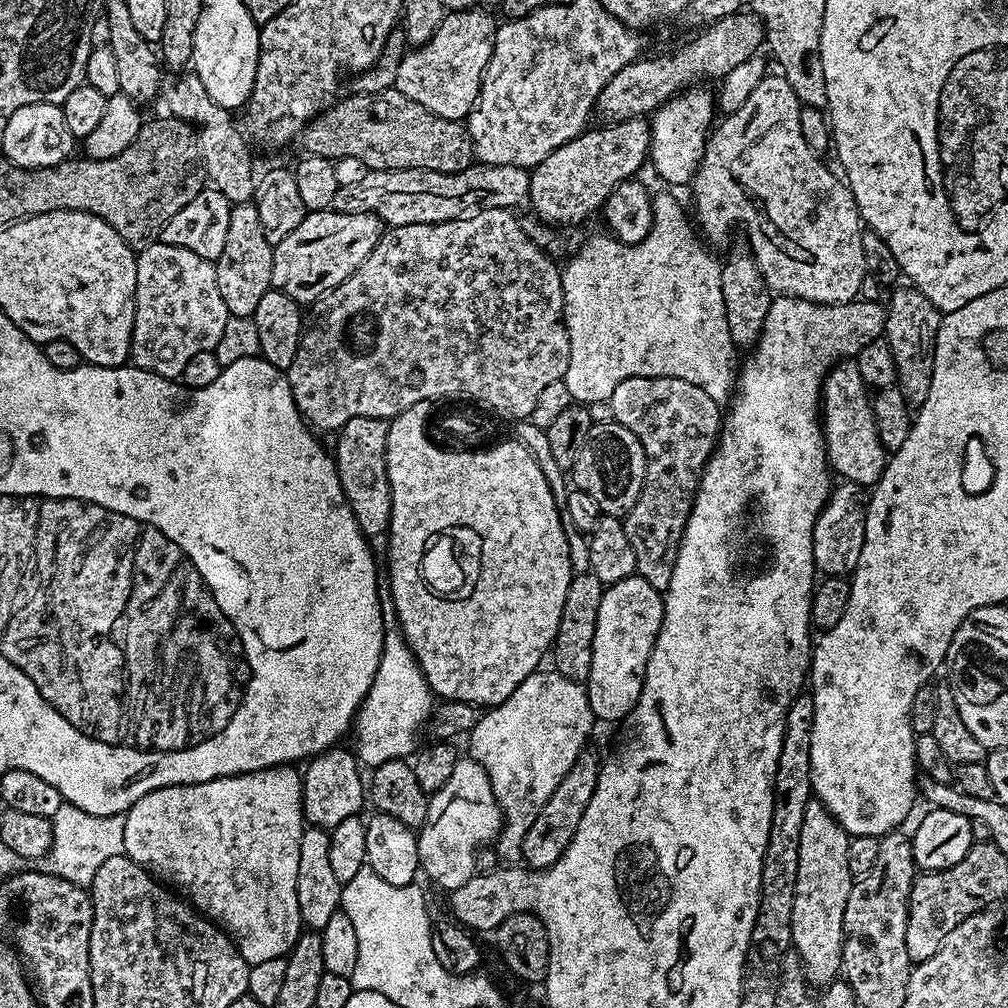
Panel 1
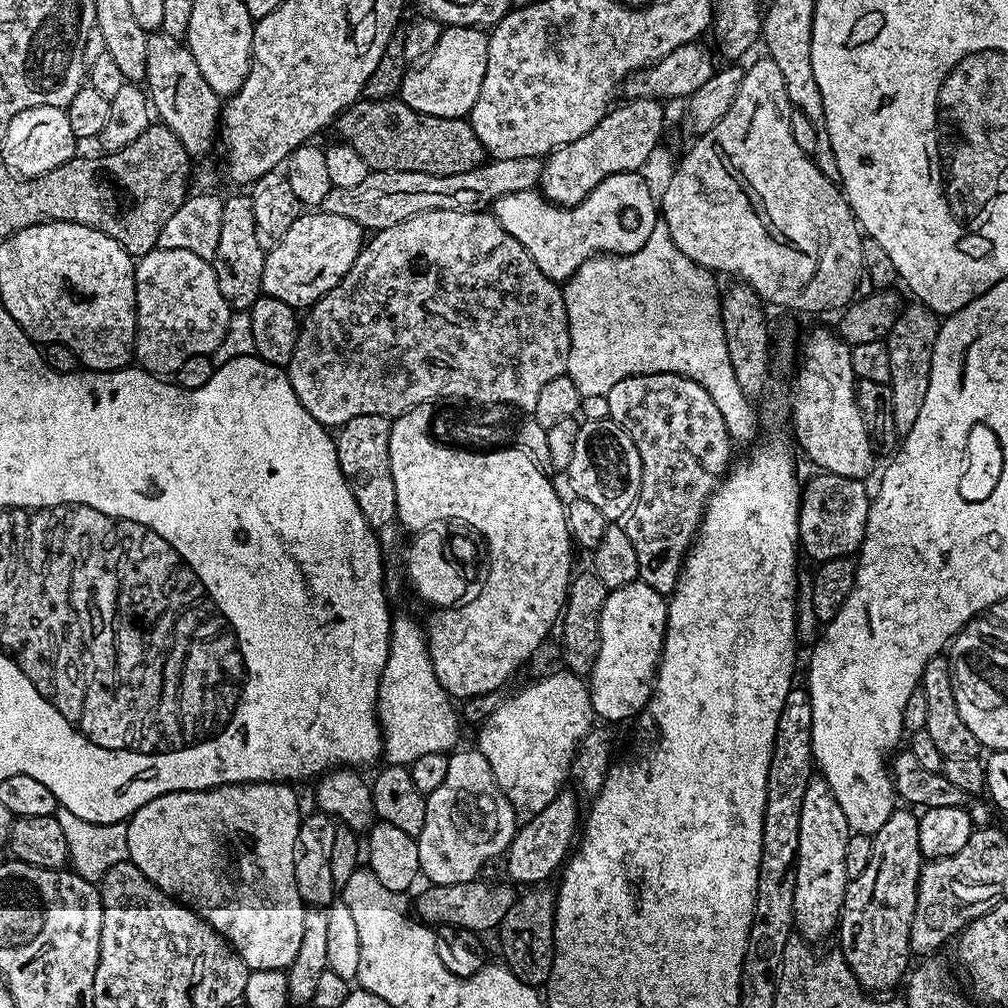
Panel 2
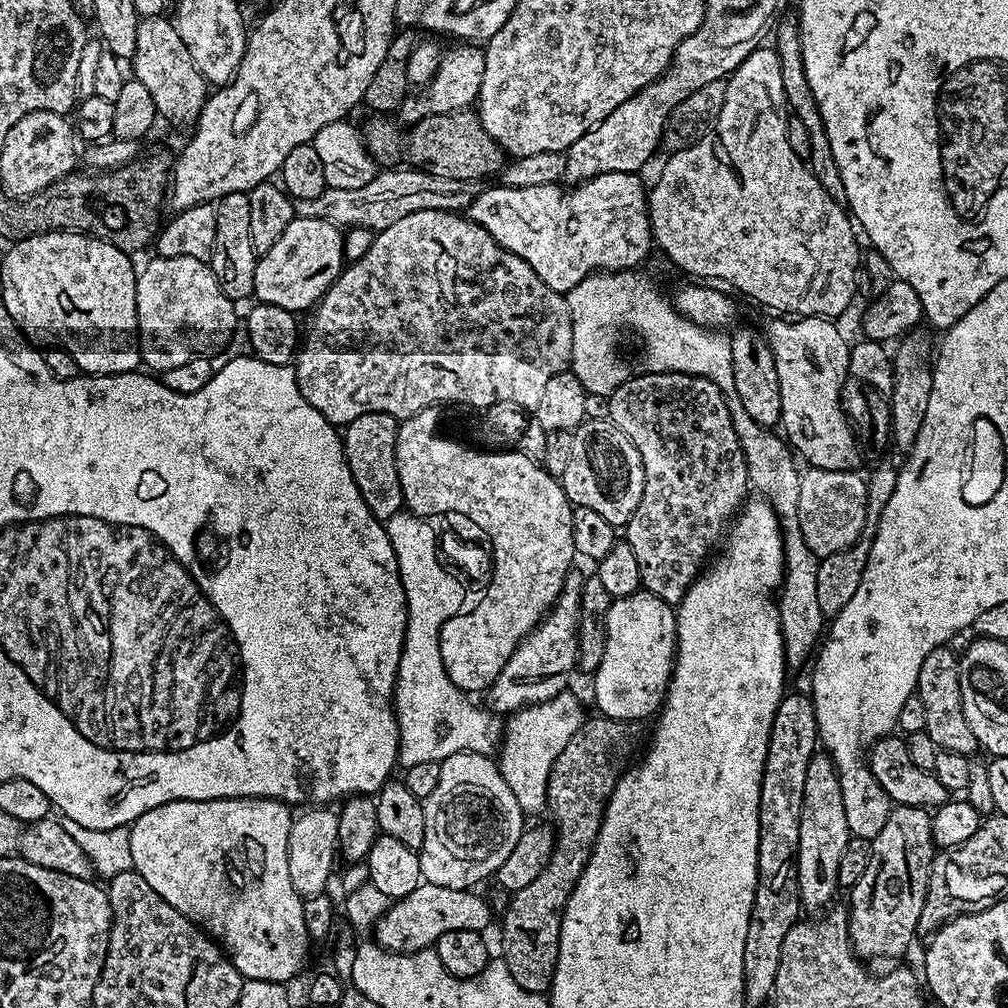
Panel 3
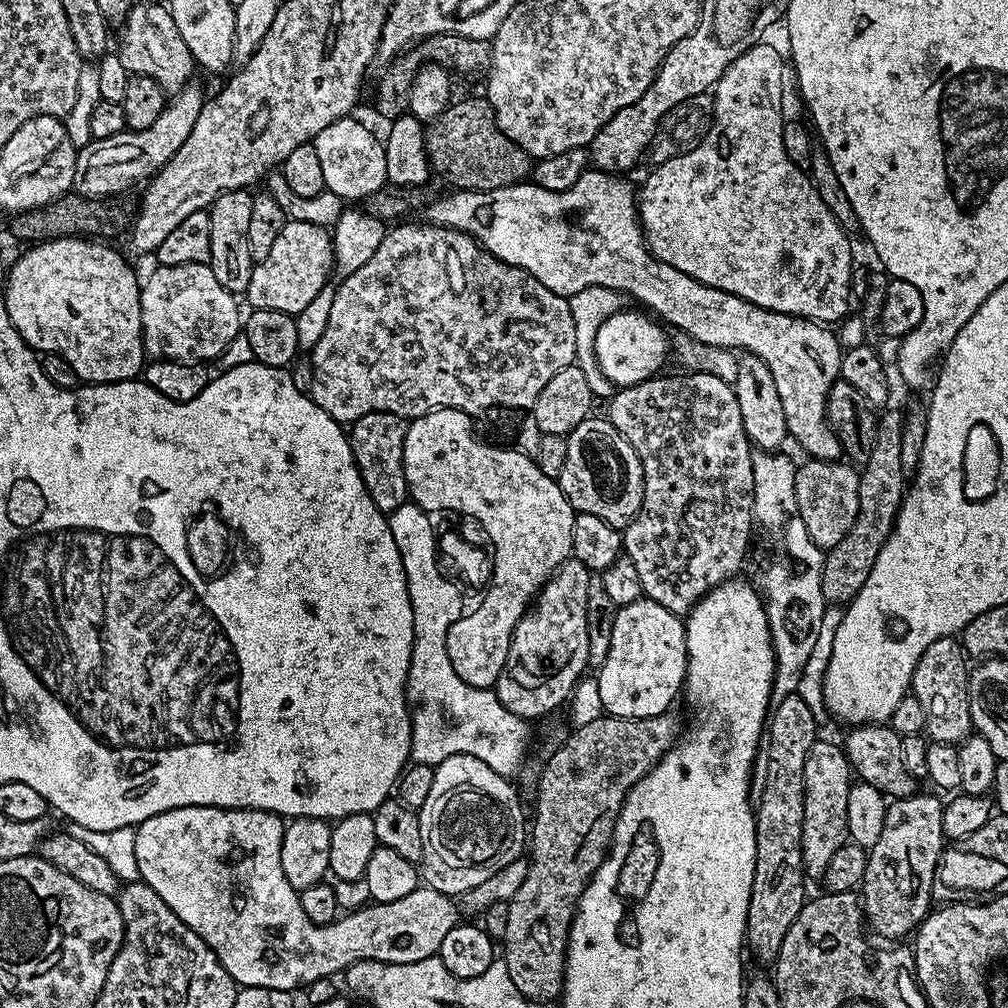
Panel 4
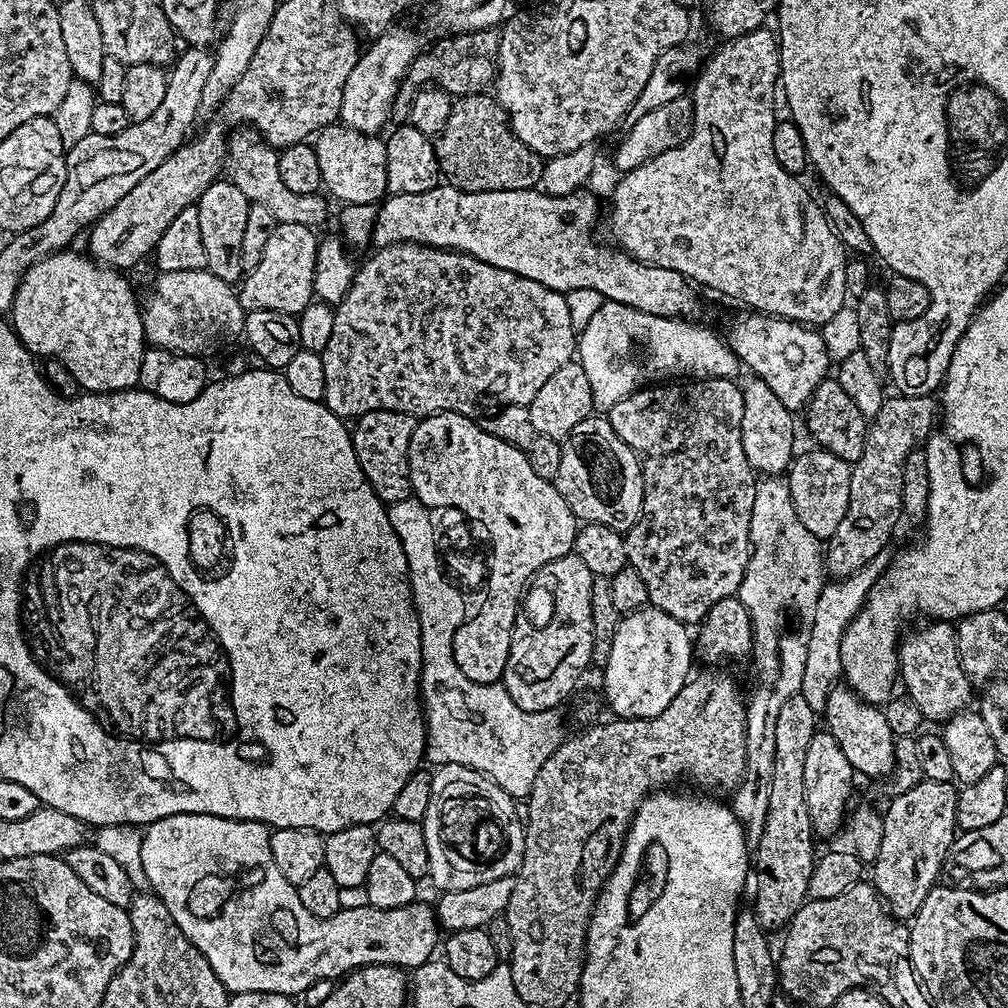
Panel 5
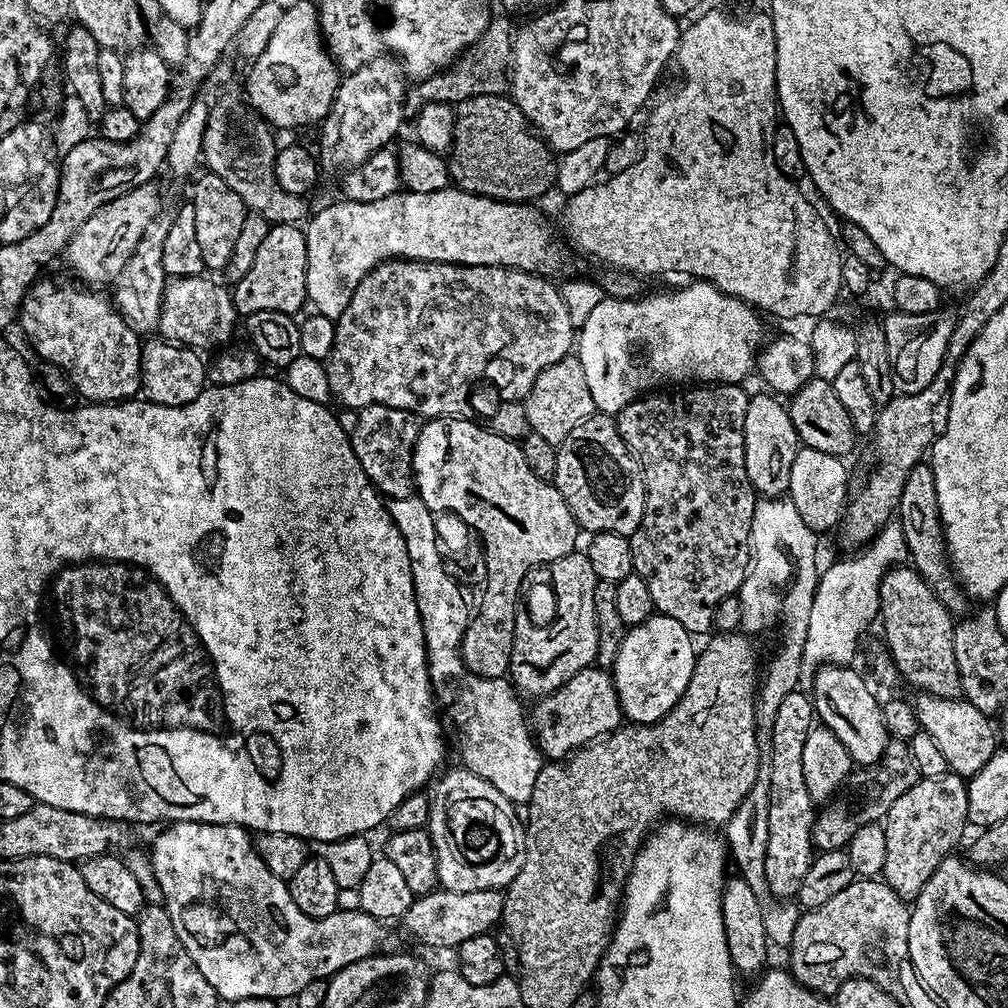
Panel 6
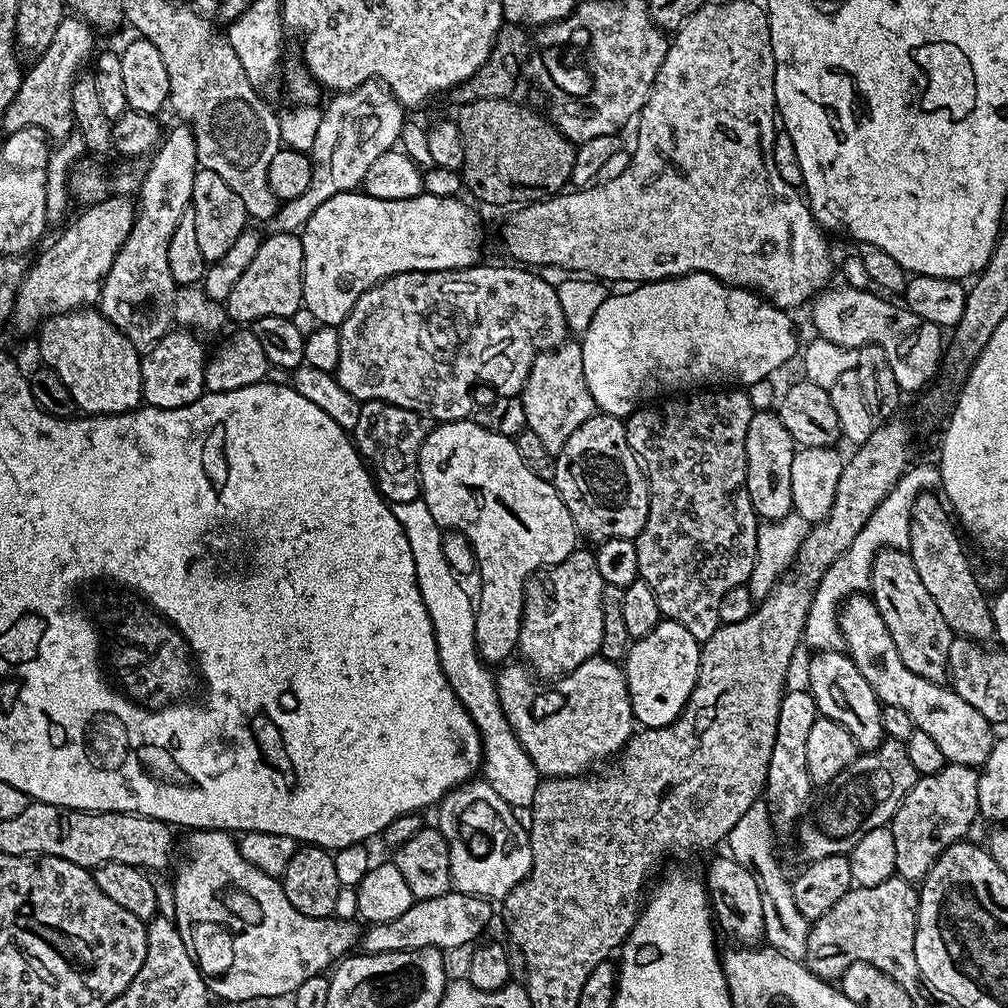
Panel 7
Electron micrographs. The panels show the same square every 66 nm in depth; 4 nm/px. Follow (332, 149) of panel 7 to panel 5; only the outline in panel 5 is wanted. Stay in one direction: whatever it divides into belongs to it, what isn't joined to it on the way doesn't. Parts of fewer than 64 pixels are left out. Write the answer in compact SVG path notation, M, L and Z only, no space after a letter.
M393 26L381 32L379 36L371 41L372 45L365 47L356 60L354 70L350 70L350 78L346 78L346 86L342 90L342 106L340 107L339 123L346 128L353 128L355 132L365 134L376 134L381 130L384 123L389 123L392 115L392 103L396 97L396 91L400 88L400 81L403 80L408 68L416 61L417 56L422 51L420 36L416 32L411 32L408 28Z

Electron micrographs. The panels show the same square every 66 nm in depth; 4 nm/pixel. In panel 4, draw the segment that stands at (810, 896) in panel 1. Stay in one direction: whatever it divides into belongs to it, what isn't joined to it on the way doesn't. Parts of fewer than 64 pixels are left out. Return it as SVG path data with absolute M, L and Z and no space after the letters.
M817 738L810 746L804 763L804 809L802 810L802 862L809 881L819 881L824 875L834 850L838 850L848 840L848 819L846 802L848 790L854 783L854 773L848 756L839 743L831 744L824 738Z

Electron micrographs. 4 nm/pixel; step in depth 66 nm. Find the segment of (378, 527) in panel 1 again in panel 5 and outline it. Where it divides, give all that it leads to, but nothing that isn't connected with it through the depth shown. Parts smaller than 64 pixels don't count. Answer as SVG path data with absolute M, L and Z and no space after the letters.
M374 410L362 414L355 424L351 429L354 454L358 458L358 466L362 466L362 474L368 479L368 484L374 490L376 497L386 506L409 499L413 491L408 451L412 431L416 428L416 420L407 412Z

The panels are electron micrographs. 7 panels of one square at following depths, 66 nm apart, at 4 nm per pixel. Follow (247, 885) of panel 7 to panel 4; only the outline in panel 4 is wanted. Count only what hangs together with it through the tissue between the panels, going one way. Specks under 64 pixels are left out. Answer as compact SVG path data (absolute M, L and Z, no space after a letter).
M182 806L181 808L171 808L162 814L154 814L146 818L142 823L135 825L136 837L134 838L134 854L138 857L138 870L140 879L148 884L178 914L178 918L194 934L198 934L214 950L214 954L226 966L226 974L234 978L234 982L240 988L269 987L270 990L282 990L292 992L296 988L303 989L305 986L314 983L315 980L335 977L335 972L343 973L352 964L357 964L359 960L374 960L376 962L386 962L387 964L409 964L410 962L422 962L422 958L430 958L437 955L442 946L446 934L454 930L454 926L461 923L462 908L453 897L447 896L444 892L439 892L427 886L418 886L406 898L398 898L394 902L378 904L369 903L367 906L349 911L339 918L332 920L328 924L315 924L306 918L302 910L302 902L297 889L286 882L286 874L282 874L282 854L280 853L280 843L284 833L285 821L273 812L260 812L257 808L215 808L214 806Z

